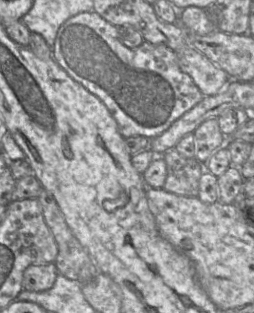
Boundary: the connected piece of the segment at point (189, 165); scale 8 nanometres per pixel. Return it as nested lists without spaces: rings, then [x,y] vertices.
[[[175,148],[162,155],[167,168],[163,189],[186,197],[195,197],[199,192],[199,180],[204,173],[204,165],[197,159],[185,158]]]

